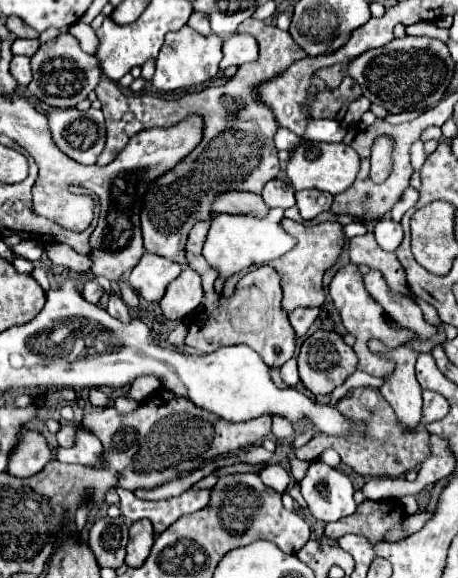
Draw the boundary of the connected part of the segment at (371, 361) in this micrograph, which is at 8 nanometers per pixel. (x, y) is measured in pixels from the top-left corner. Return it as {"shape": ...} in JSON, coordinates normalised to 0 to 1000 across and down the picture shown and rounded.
{"shape":[[[773,455],[747,462],[725,490],[721,490],[721,514],[734,528],[734,535],[742,538],[742,548],[747,548],[747,559],[755,566],[760,576],[769,576],[777,583],[777,593],[769,597],[773,611],[782,614],[782,642],[795,642],[795,645],[808,645],[817,652],[834,652],[834,649],[847,649],[852,642],[860,642],[860,625],[852,625],[847,614],[825,614],[825,611],[812,611],[808,600],[803,600],[803,590],[808,587],[825,587],[834,590],[847,604],[865,604],[900,587],[908,587],[913,580],[900,573],[900,569],[886,569],[869,559],[852,559],[843,555],[843,542],[834,538],[834,528],[817,521],[817,514],[795,500],[795,486],[790,486],[790,472],[782,469],[782,462]]]}

